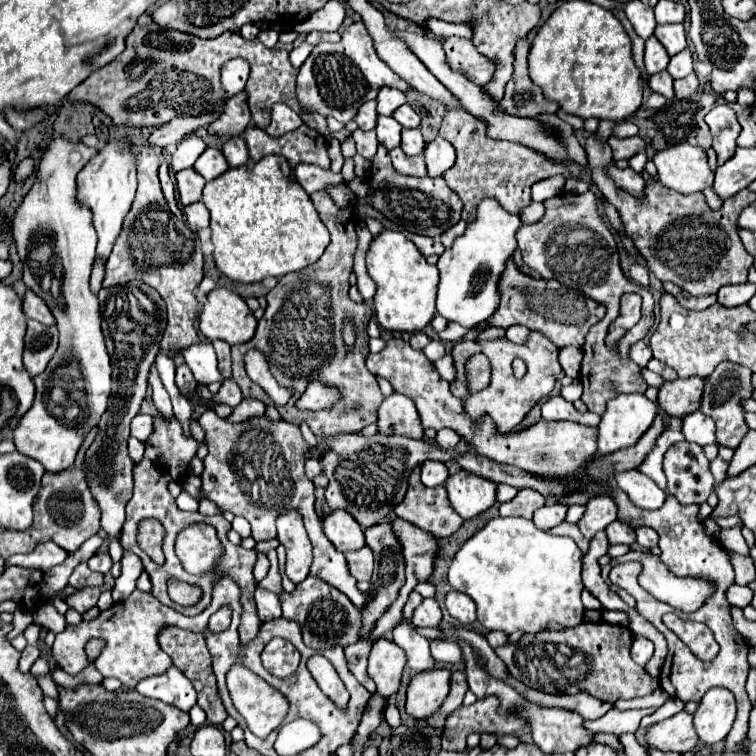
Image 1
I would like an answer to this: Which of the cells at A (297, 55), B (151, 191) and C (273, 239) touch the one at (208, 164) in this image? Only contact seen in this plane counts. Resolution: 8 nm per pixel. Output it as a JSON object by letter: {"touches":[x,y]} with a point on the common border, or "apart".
{"A":"apart","B":"apart","C":{"touches":[218,176]}}

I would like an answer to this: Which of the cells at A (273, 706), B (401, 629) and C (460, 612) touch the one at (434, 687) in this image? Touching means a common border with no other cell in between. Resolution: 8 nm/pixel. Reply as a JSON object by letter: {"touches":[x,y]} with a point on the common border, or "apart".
{"A":"apart","B":{"touches":[425,670]},"C":"apart"}

